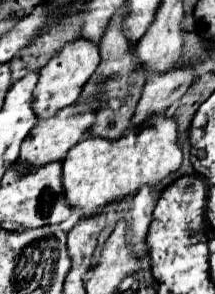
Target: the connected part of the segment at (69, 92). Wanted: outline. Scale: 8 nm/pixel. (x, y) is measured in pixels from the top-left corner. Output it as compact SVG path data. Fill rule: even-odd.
M75 39L71 43L67 43L39 73L39 83L37 83L37 97L33 101L33 109L39 117L49 117L53 115L57 109L71 105L73 101L77 101L77 97L81 95L83 85L89 81L89 77L93 75L93 71L99 65L99 45L89 41L89 39Z

